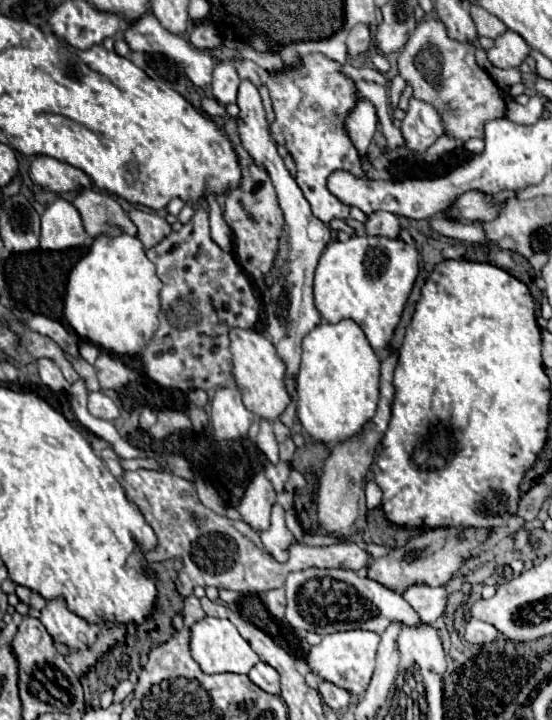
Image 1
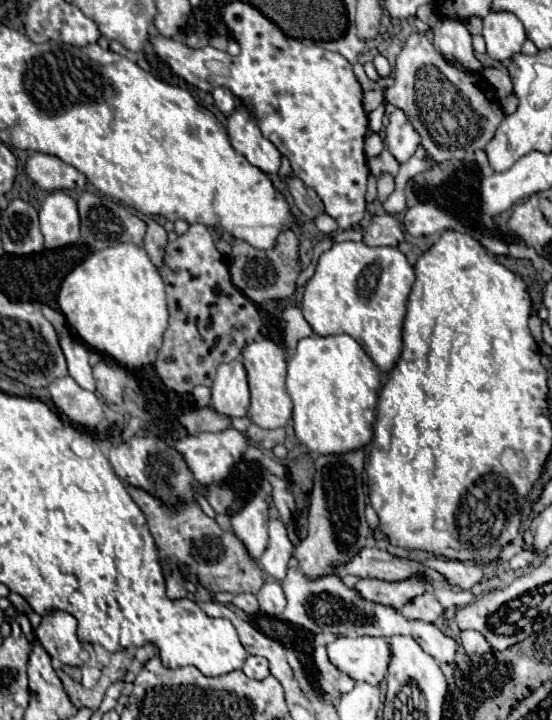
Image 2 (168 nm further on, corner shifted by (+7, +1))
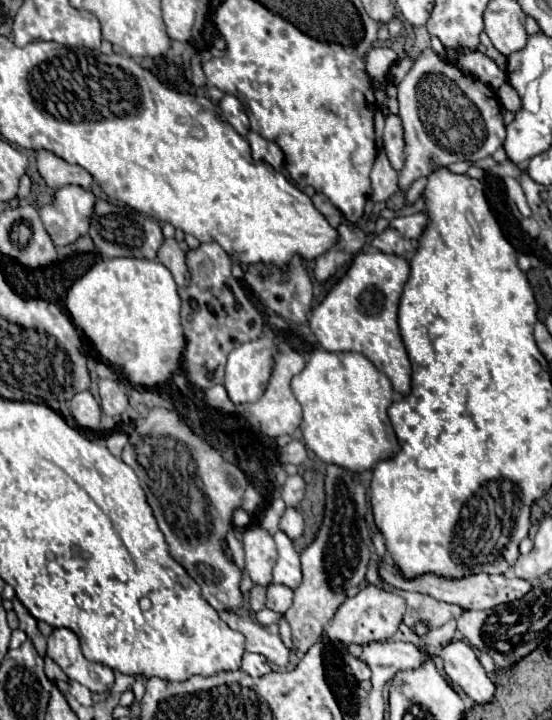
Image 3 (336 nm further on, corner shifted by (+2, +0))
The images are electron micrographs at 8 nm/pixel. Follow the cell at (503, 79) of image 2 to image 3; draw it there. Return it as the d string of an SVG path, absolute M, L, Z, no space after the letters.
M503 84L503 86L499 88L499 92L497 92L497 98L501 100L503 108L509 110L509 112L517 112L517 110L521 108L521 98L519 98L519 94L513 90L511 84Z

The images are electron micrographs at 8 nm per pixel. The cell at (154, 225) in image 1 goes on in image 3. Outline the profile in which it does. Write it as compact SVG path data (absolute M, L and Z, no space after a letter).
M173 238L165 240L165 244L161 246L157 254L157 260L173 274L179 288L185 288L185 284L189 284L189 270L185 264L185 254Z

